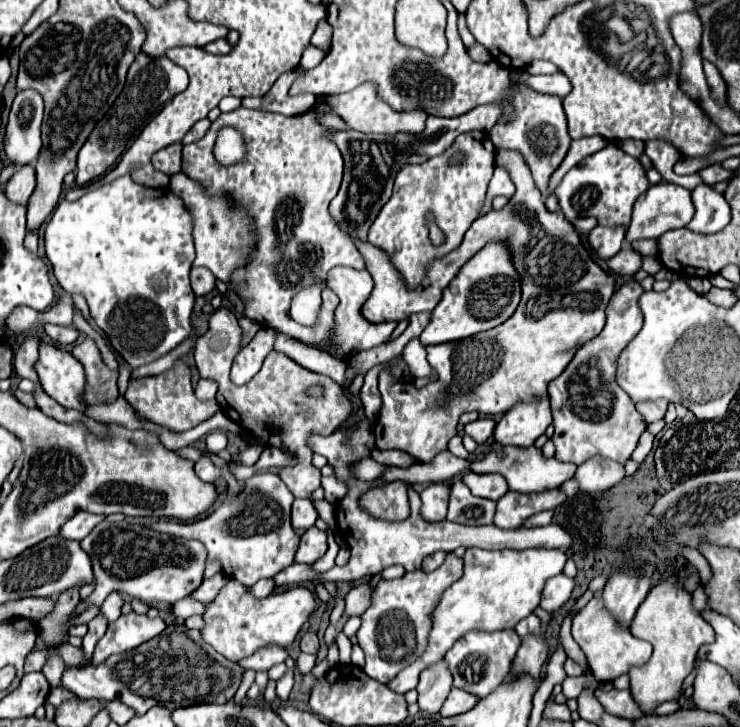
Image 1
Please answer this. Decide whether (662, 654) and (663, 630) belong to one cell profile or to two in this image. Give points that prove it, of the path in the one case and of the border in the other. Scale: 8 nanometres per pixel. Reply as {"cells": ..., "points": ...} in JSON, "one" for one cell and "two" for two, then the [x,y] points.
{"cells":"one","points":[[667,642]]}

